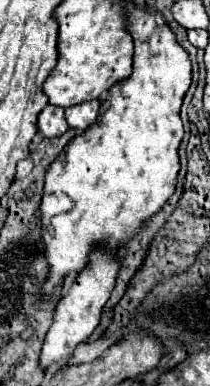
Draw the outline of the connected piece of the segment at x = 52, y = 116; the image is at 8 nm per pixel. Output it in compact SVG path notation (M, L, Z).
M46 106L42 110L42 114L38 116L38 130L46 138L64 134L68 130L64 108L62 106Z

